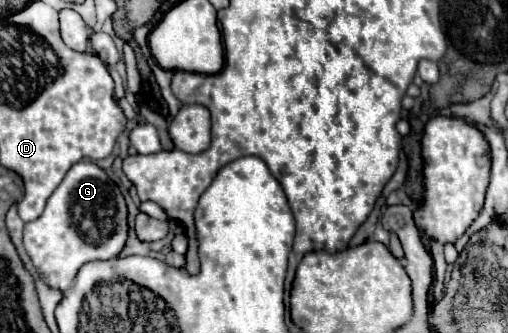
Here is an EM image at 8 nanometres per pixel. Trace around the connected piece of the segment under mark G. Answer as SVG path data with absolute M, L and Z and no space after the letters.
M77 161L53 195L39 219L25 223L25 249L47 285L69 289L77 271L97 259L113 259L127 239L127 205L119 187L93 161Z

